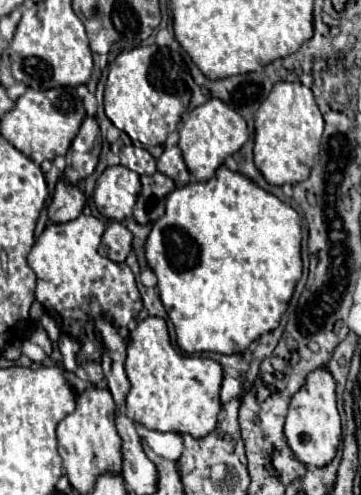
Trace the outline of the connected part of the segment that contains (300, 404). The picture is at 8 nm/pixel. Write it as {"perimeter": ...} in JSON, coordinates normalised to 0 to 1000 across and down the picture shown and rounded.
{"perimeter":[[[906,745],[856,754],[850,774],[812,798],[789,851],[789,891],[812,923],[850,943],[900,943],[945,895],[945,842],[928,814],[928,770]]]}

